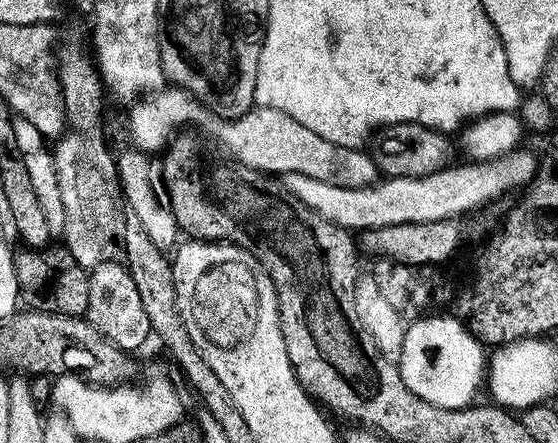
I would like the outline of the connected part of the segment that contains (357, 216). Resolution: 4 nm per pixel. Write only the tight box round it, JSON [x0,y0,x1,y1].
[284,149,540,233]

